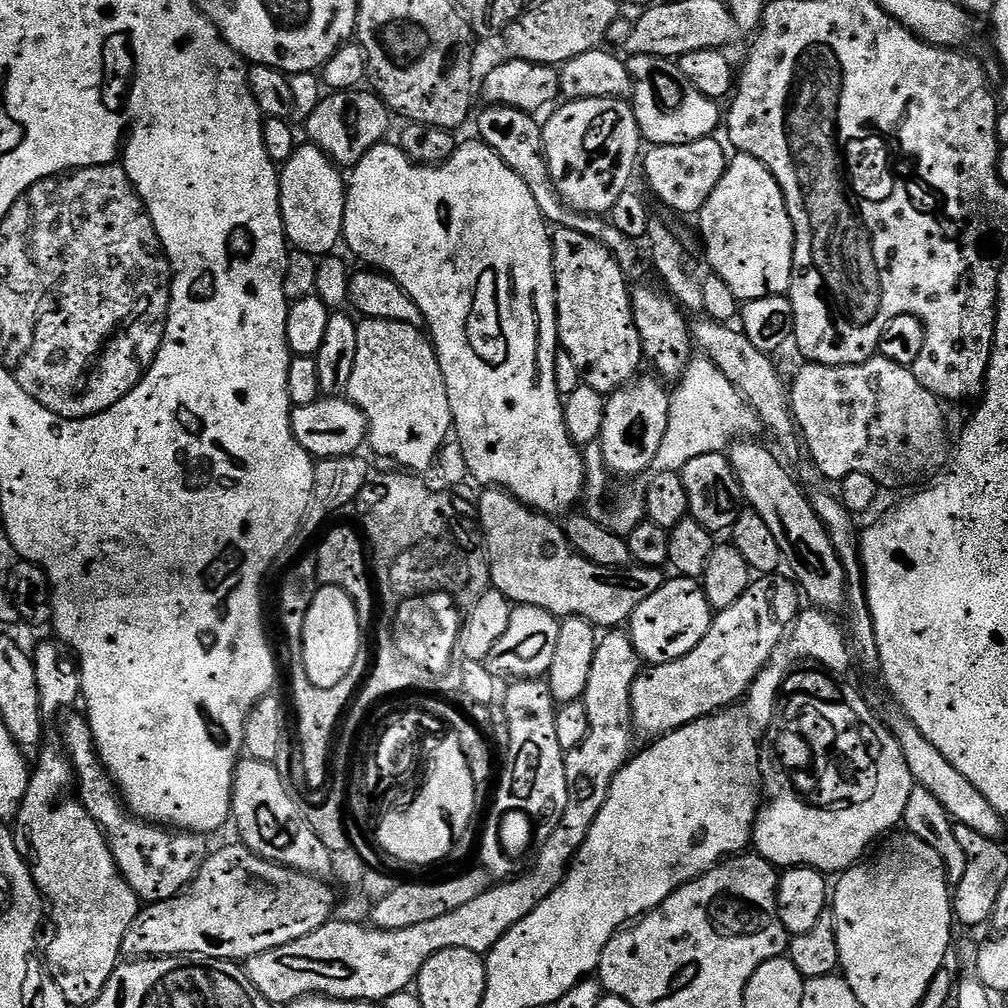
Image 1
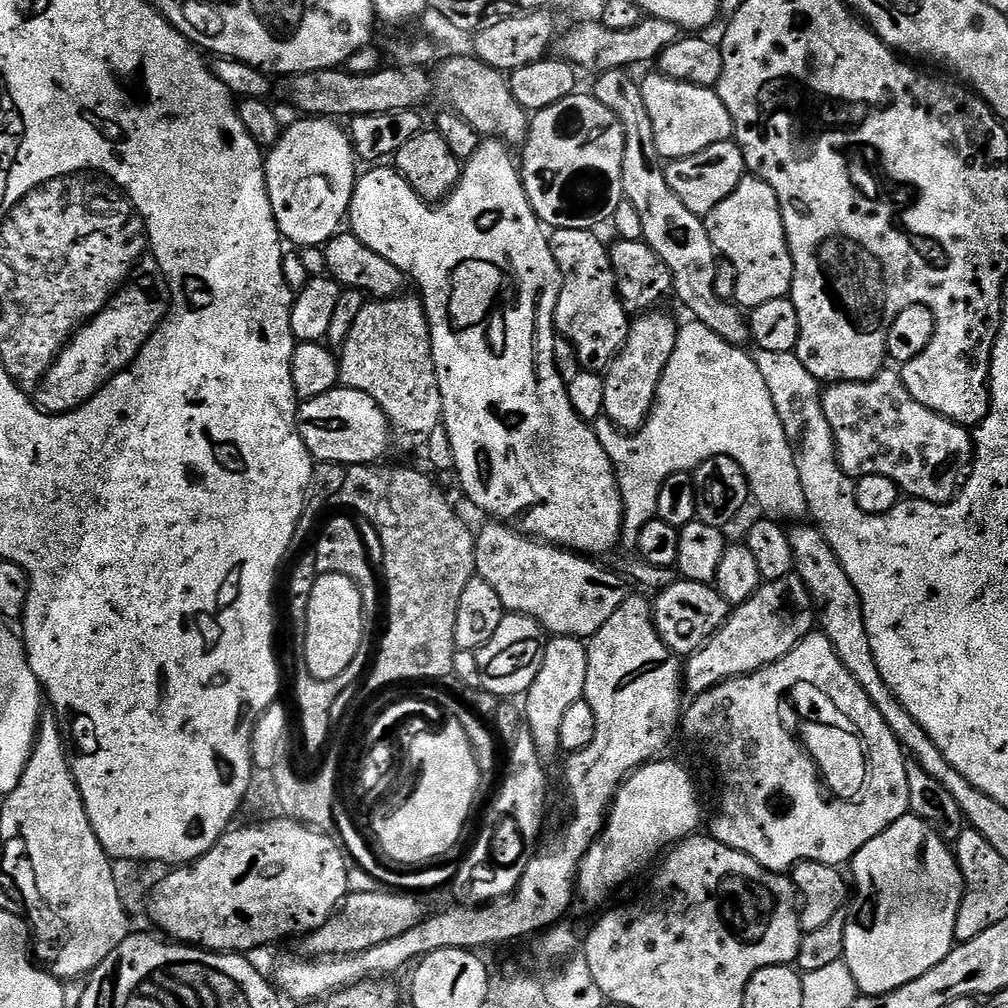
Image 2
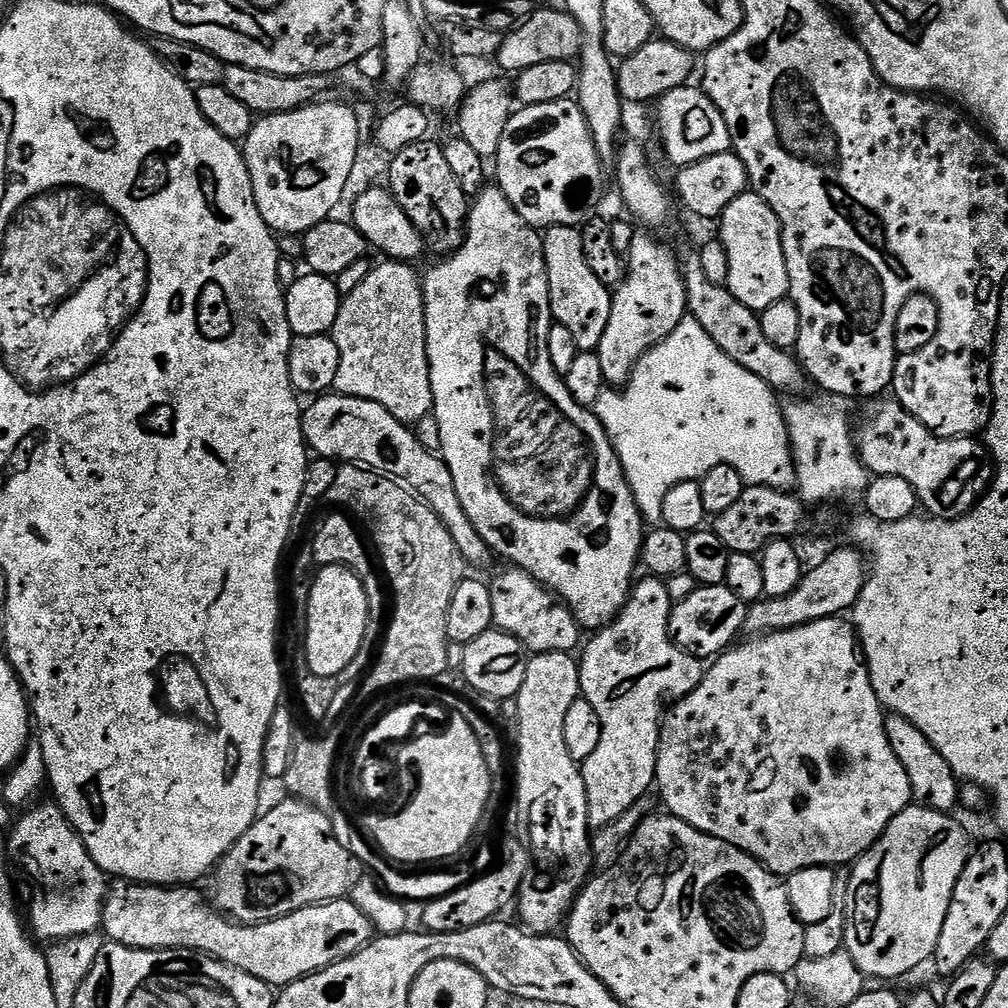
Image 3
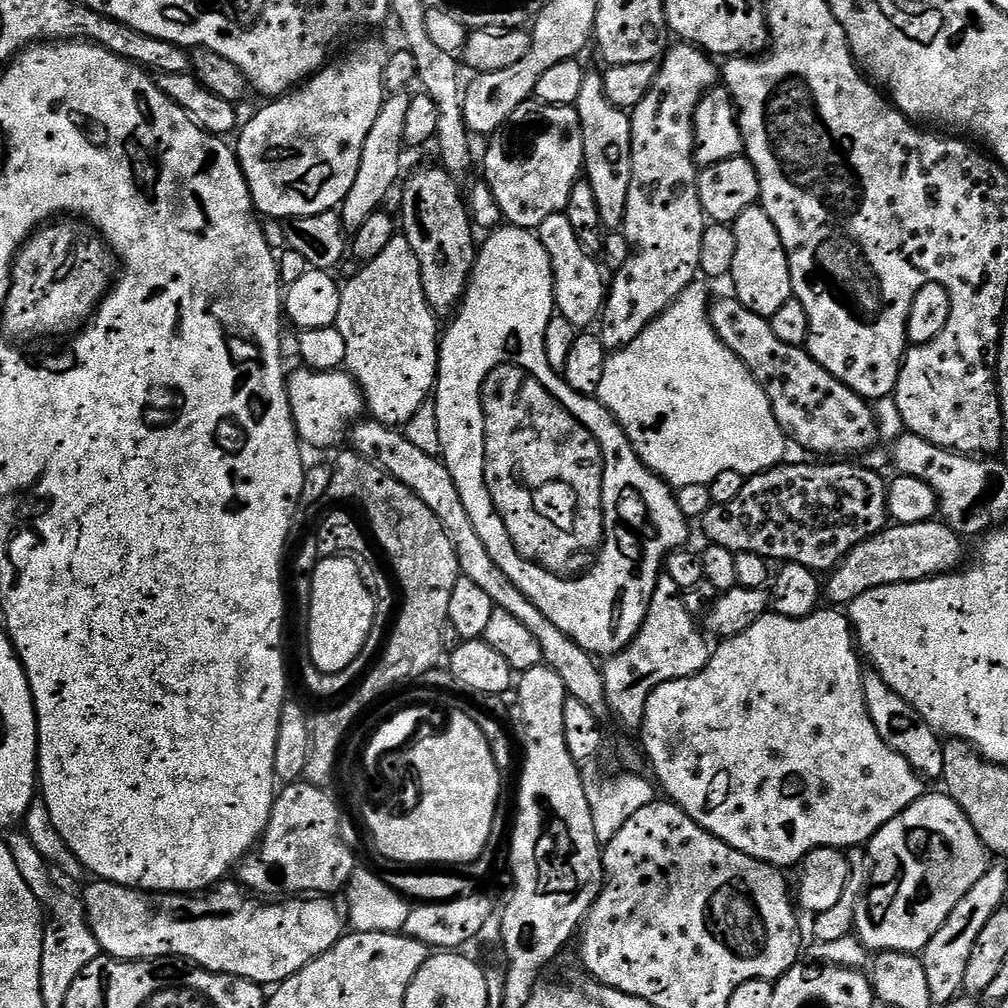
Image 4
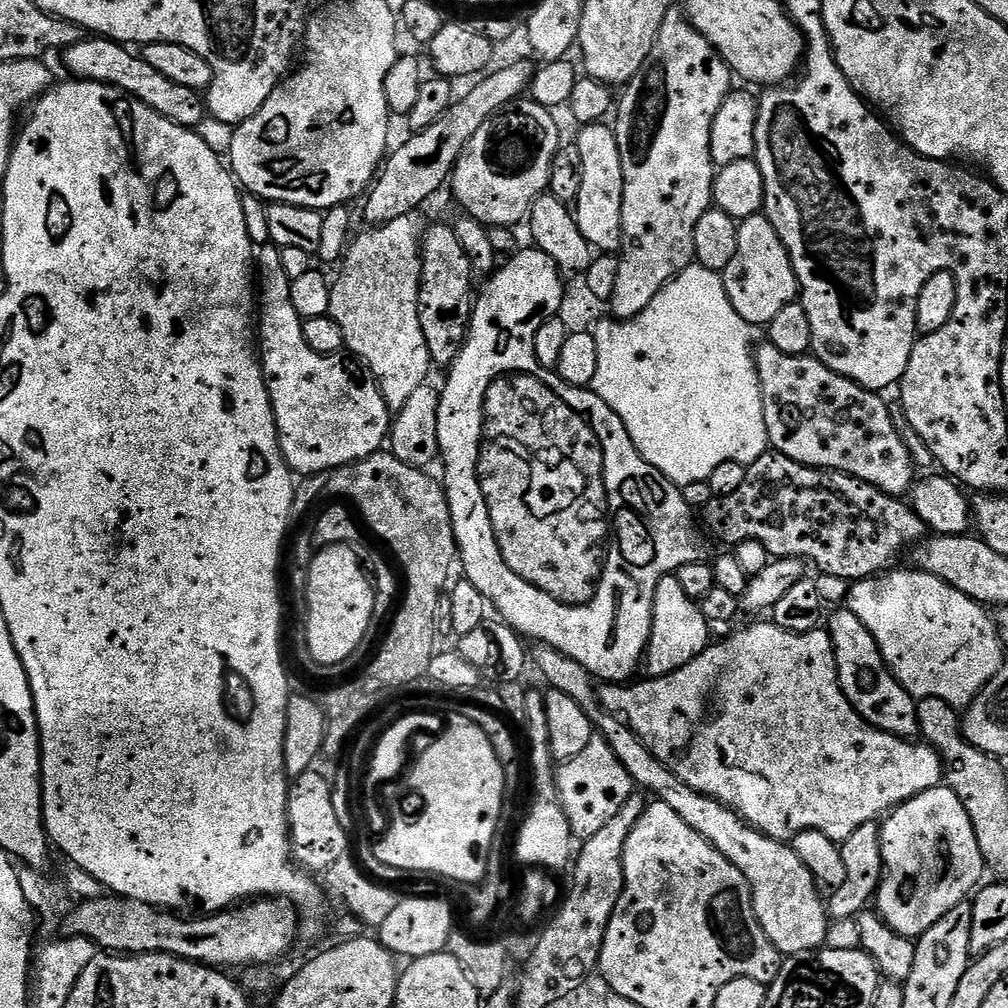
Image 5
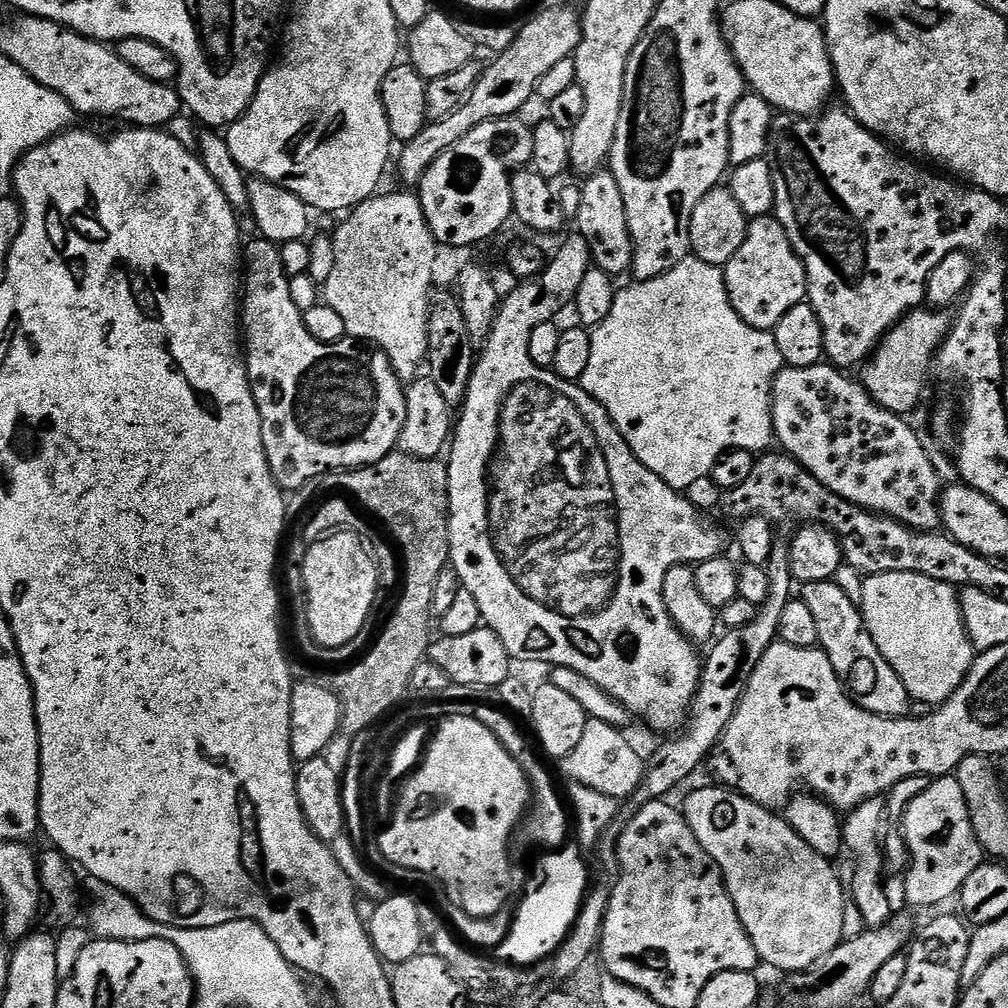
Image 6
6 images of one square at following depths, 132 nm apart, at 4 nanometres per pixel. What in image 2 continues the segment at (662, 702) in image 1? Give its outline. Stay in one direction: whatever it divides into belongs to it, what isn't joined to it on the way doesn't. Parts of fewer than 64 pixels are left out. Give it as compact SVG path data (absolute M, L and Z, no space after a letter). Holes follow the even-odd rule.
M795 574L786 578L769 580L761 583L760 589L746 602L735 605L728 613L728 620L720 627L712 637L691 656L687 657L682 668L682 684L692 694L706 692L711 688L717 688L723 680L732 680L736 676L745 676L751 672L757 672L767 664L778 662L794 646L798 646L813 631L814 620L810 613L813 611L812 600L808 596L806 586L802 578Z

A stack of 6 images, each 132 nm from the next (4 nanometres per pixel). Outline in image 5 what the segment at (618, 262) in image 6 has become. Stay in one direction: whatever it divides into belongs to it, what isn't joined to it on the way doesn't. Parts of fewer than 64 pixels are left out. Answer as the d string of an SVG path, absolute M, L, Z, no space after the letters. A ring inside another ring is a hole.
M607 123L586 124L574 136L578 154L582 154L582 190L574 205L574 215L582 238L600 254L616 254L621 251L622 206L624 205L624 175L622 174L622 154L618 150L618 138Z

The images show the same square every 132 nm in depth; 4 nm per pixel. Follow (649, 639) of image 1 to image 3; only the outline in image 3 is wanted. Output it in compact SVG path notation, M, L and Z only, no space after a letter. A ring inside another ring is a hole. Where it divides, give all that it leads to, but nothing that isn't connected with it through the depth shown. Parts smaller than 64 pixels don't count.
M725 584L698 586L694 594L690 594L690 598L682 598L672 605L670 614L672 641L682 650L686 650L686 654L696 656L705 662L711 661L737 643L736 635L744 632L748 609L749 605Z

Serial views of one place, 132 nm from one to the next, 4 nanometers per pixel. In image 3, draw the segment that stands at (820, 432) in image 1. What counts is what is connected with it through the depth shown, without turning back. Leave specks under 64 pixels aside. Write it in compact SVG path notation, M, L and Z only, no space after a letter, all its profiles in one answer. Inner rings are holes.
M895 398L886 399L879 401L876 412L865 418L864 429L861 432L859 429L860 463L872 476L906 478L906 482L914 486L916 499L929 517L956 520L965 516L987 493L994 479L994 465L987 447L976 438L941 440Z

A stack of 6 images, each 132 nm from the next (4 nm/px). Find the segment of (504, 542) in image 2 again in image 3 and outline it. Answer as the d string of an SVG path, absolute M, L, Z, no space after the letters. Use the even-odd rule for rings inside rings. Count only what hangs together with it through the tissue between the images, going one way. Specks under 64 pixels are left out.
M515 566L490 580L490 603L494 605L493 625L522 642L529 653L570 652L581 647L582 629L568 605L555 592L539 584L529 572Z

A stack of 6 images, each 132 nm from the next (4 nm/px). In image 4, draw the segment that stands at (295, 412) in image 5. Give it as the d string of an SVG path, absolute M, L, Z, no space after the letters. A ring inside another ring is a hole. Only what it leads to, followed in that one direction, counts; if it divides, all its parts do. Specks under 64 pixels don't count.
M303 366L297 369L286 380L288 405L292 411L296 435L307 447L309 444L312 448L332 448L343 436L345 439L352 425L365 415L364 396L347 371L314 372Z

